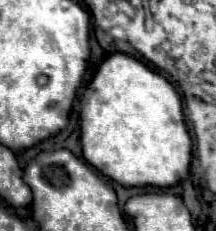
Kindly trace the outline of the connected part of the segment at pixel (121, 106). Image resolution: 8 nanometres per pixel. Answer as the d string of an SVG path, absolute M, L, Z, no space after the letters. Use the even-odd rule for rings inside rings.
M114 52L92 80L92 96L80 112L80 142L88 164L122 186L168 188L190 168L192 140L174 86L140 60Z

